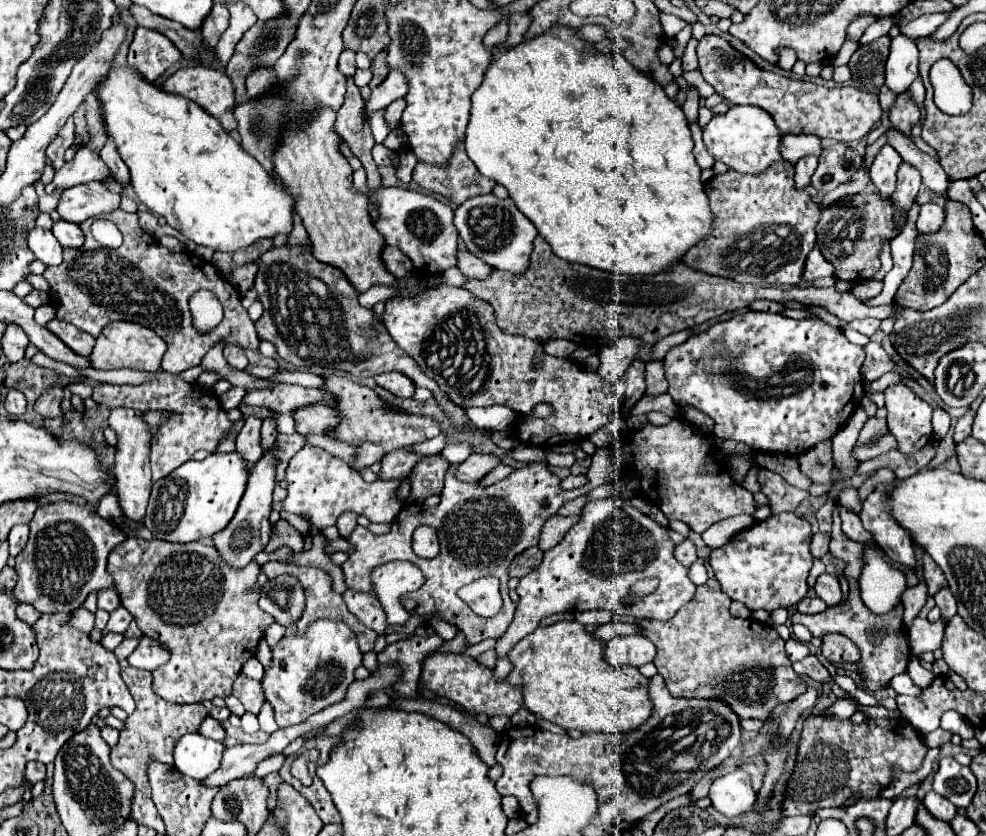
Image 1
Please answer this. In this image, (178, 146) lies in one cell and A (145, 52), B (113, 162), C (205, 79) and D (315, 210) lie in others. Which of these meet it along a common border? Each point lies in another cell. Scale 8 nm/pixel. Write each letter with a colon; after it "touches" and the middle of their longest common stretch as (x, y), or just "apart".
A: touches (141, 73)
B: touches (122, 160)
C: touches (197, 104)
D: touches (286, 189)

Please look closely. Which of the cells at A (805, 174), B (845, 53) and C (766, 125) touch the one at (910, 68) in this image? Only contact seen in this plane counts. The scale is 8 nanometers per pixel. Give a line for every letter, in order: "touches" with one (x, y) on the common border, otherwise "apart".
A: apart
B: apart
C: apart

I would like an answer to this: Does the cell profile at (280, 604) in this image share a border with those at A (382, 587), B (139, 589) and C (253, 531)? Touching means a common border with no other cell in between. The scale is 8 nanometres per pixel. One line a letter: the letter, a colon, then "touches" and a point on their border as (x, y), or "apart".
A: apart
B: touches (262, 608)
C: apart

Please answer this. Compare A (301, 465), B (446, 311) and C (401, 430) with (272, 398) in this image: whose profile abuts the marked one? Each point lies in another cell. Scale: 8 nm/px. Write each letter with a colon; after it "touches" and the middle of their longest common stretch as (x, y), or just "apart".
A: apart
B: apart
C: touches (333, 396)

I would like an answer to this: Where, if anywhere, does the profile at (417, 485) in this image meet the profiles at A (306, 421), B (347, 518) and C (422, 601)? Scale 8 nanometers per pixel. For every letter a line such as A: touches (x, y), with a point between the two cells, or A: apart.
A: apart
B: apart
C: touches (444, 479)

